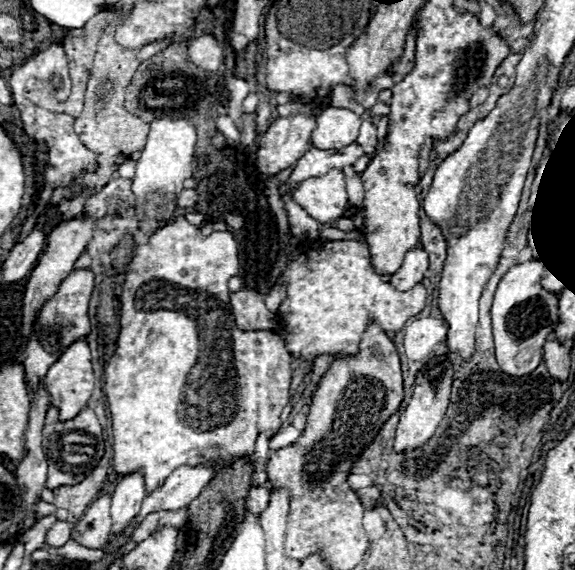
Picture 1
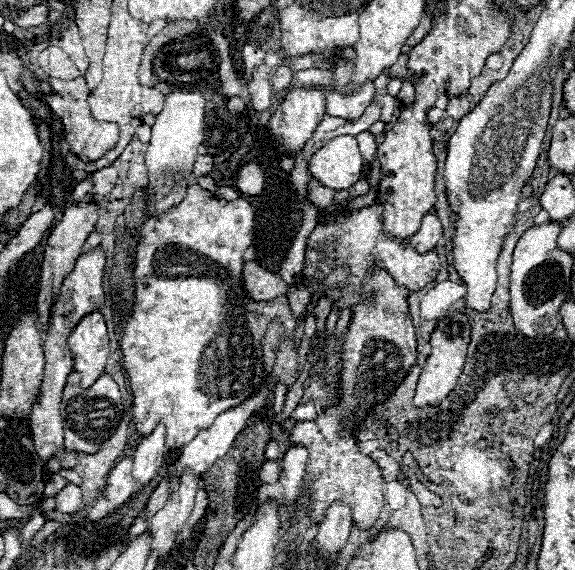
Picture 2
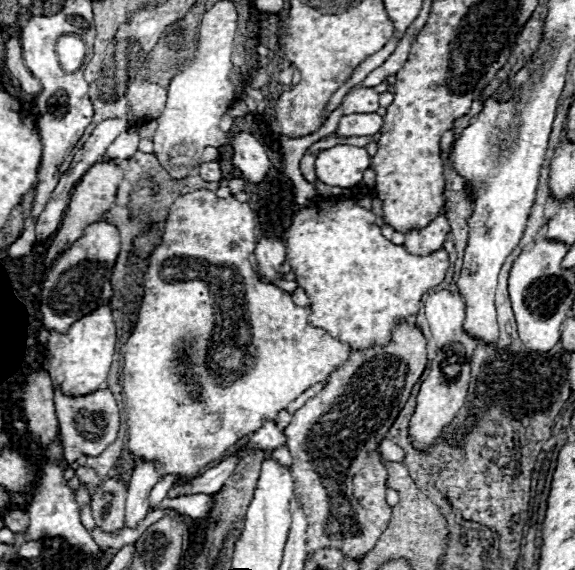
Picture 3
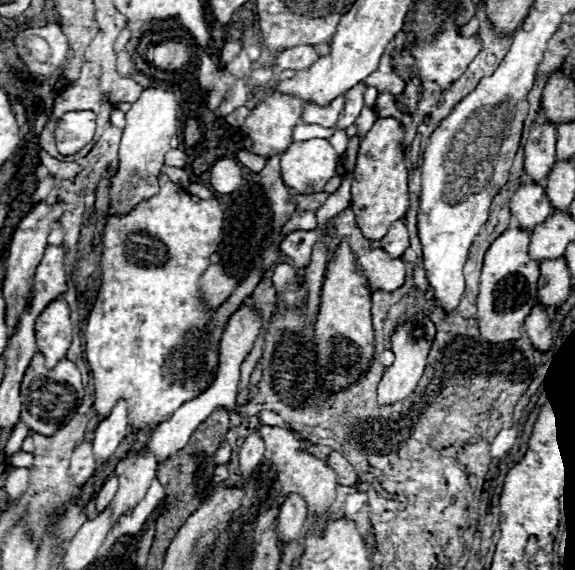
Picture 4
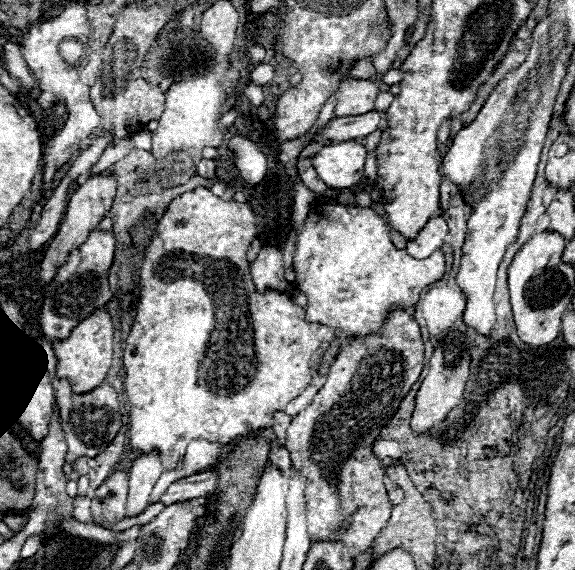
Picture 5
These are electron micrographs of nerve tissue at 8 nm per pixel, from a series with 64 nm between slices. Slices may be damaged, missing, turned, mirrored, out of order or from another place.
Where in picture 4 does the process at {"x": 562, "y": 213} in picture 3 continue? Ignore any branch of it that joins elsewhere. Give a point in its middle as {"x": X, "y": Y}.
{"x": 529, "y": 206}

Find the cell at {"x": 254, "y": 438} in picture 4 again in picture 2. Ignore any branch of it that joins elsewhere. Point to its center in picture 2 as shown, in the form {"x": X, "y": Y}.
{"x": 295, "y": 458}

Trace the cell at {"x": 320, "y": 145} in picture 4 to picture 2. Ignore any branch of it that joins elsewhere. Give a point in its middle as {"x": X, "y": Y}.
{"x": 337, "y": 165}

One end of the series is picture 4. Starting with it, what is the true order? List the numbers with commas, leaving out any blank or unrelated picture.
4, 2, 1, 5, 3

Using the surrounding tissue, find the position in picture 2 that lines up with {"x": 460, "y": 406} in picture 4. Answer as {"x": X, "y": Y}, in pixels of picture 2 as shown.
{"x": 499, "y": 395}

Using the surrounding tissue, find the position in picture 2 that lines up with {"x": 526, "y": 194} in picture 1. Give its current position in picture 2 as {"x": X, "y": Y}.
{"x": 542, "y": 160}

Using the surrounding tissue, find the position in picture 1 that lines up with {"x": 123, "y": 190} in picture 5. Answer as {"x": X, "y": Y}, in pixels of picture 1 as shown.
{"x": 106, "y": 221}

